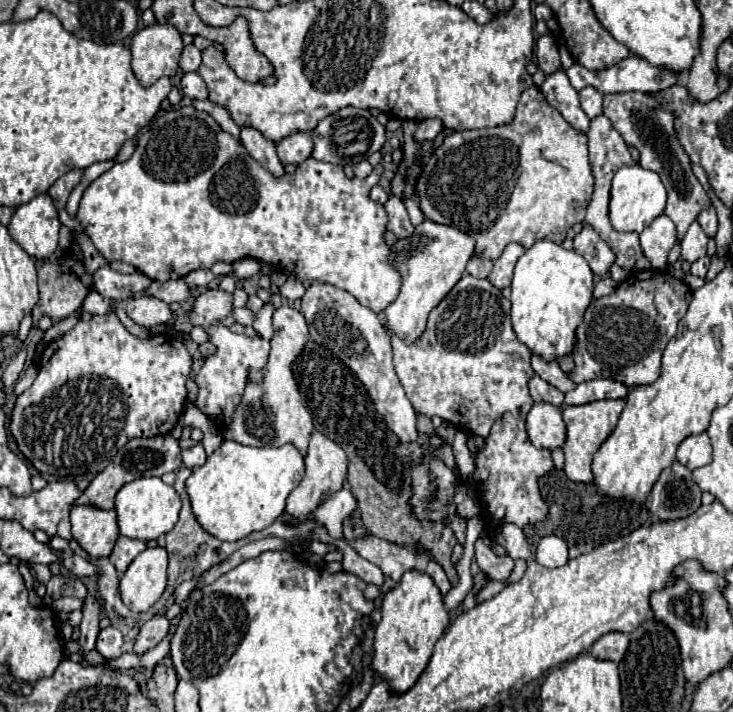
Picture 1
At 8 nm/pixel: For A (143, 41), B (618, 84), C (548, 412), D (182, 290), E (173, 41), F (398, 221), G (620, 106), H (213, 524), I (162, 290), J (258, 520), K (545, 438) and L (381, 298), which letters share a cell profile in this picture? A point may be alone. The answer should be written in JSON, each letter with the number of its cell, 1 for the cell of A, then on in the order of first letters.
{"A":1,"B":2,"C":3,"D":4,"E":1,"F":5,"G":6,"H":7,"I":4,"J":7,"K":3,"L":8}

